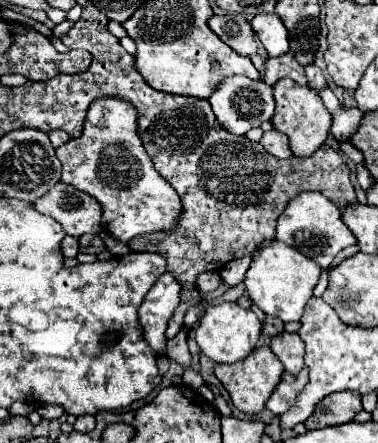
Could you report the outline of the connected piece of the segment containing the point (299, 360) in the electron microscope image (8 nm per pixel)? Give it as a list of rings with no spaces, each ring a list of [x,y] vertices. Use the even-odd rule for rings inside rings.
[[[279,333],[275,337],[271,337],[271,351],[281,359],[281,363],[285,365],[285,371],[297,375],[303,367],[303,339],[299,337],[299,333]]]

